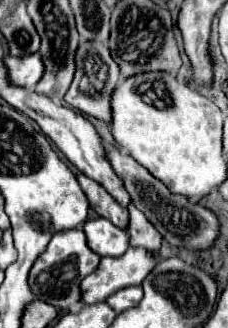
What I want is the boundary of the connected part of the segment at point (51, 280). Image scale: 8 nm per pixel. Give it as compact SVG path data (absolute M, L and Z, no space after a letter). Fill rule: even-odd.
M72 228L66 232L58 232L54 234L54 238L48 242L46 250L36 258L32 270L30 270L30 290L34 292L36 298L66 310L70 304L80 302L80 280L84 276L88 276L94 266L98 266L100 256L94 254L88 246L86 246L86 236L82 230Z

